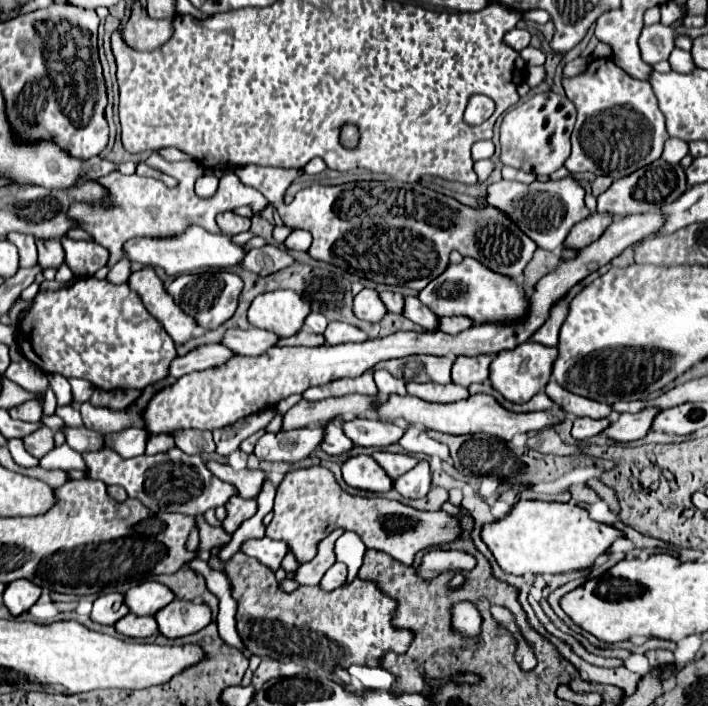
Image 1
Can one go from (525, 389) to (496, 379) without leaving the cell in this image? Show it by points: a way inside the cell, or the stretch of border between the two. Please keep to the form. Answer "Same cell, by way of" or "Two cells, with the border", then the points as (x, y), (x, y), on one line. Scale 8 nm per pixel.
Same cell, by way of (520, 379)

